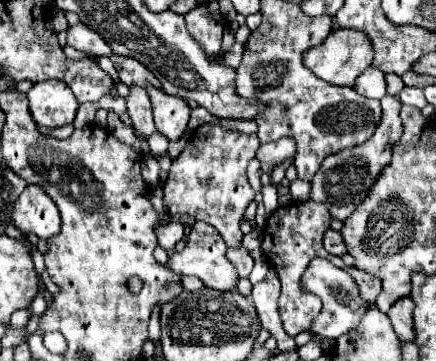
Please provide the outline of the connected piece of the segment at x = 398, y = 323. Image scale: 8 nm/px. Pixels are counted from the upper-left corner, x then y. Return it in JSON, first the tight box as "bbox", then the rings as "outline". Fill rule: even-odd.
{"bbox":[387,298,415,342],"outline":[[[409,298],[399,300],[393,304],[393,308],[387,312],[389,320],[395,328],[395,332],[405,340],[405,342],[415,342],[415,330],[413,330],[413,302]]]}

